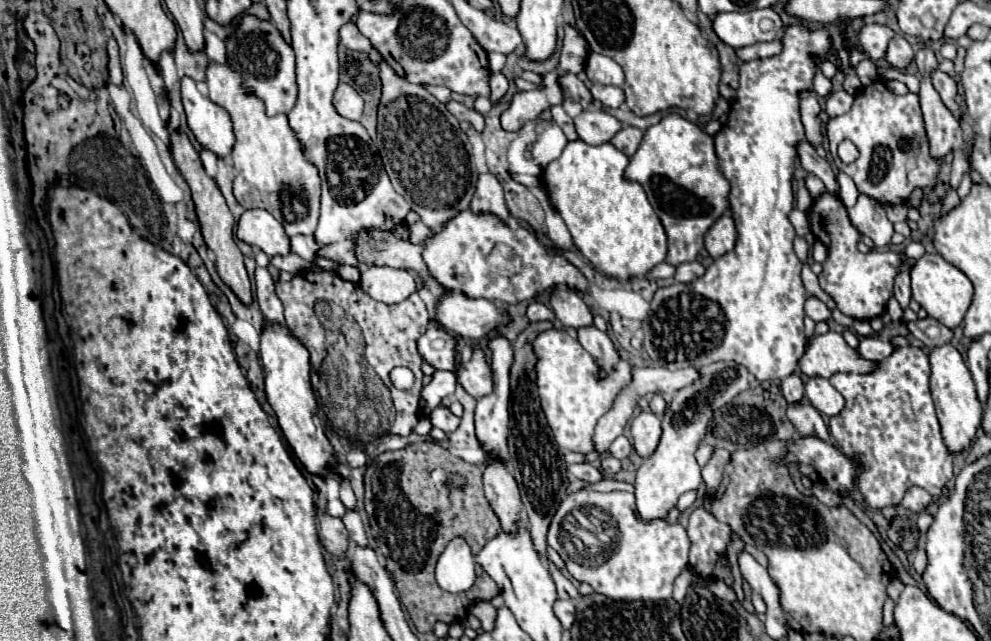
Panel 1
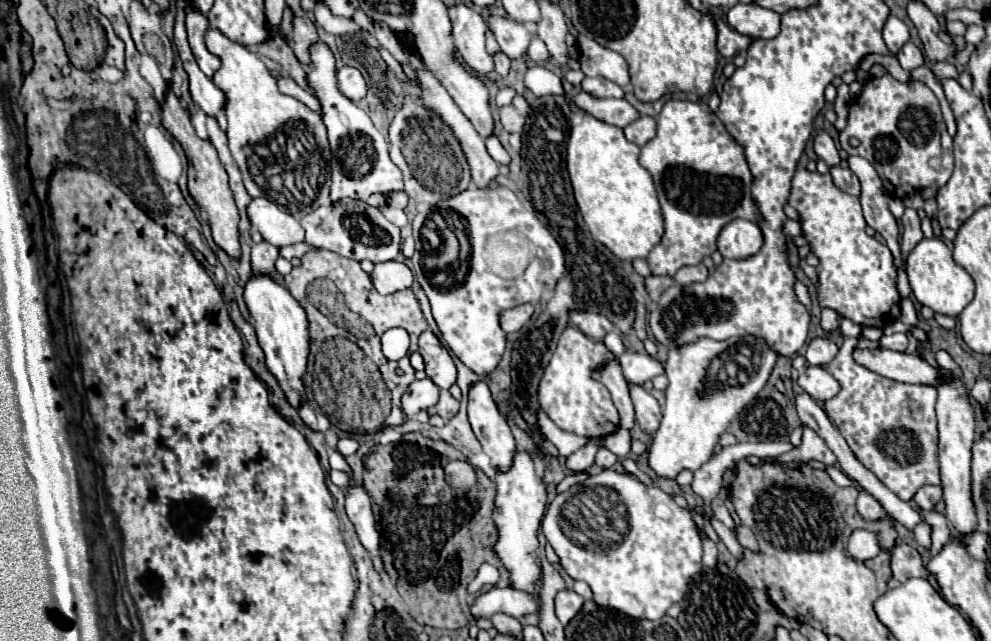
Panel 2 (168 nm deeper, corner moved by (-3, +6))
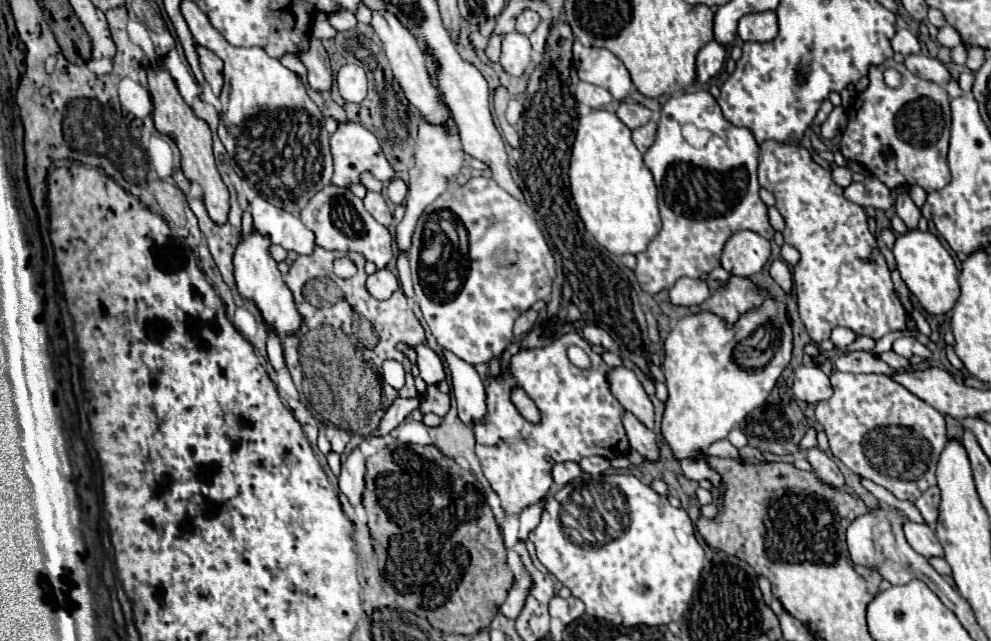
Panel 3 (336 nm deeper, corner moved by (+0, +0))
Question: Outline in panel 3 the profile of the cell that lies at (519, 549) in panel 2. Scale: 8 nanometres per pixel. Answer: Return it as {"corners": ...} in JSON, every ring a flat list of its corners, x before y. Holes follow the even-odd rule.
{"corners":[[567,333,549,347,543,349,531,349,531,351,519,351,517,355,511,357,511,375,501,375,499,379,489,379,487,385,487,417,481,423,475,423,475,437,477,437,477,457,481,461,483,473,487,481,491,483,491,489,499,495,501,499,501,509,507,515,519,515,523,509,529,505,537,503,547,495,553,478,551,476,551,464,547,458,553,461,579,461,587,455,599,455,613,459,619,455,627,455,629,451,629,441,625,435,625,429,621,425,621,413,623,407,621,403,613,397,607,375,611,367,603,363,601,355,597,355,587,341,583,341,581,335,577,333],[569,345,579,345,591,359,589,369,579,369,567,359,567,347],[515,385,523,387,527,395,535,401,535,405,541,411,541,423,533,425,527,423,519,411,513,407,509,401,509,389]]}

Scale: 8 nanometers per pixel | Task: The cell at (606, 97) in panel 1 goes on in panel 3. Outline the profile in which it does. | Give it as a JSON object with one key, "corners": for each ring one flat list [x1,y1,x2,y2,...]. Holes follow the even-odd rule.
{"corners":[[581,81,575,89,575,99,591,109,601,109,601,107,607,107,613,103,613,95,603,89,603,87,597,87,597,85,591,85,591,83,585,83]]}

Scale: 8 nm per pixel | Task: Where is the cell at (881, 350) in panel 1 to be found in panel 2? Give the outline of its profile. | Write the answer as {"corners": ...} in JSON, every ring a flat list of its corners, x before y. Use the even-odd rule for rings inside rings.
{"corners":[[892,333,892,335,884,335,880,339,880,345,892,351,904,351,908,347,908,337,904,333]]}

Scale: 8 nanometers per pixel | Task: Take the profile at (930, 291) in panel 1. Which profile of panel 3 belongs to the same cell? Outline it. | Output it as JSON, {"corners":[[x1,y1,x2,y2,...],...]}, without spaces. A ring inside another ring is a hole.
{"corners":[[909,231,905,235,899,235,893,247,893,255,897,261,897,269,901,273,901,279,905,281,907,289,915,295,919,305,931,313,931,315,945,315,949,313,957,299,959,299,959,283,957,283,957,267,949,251,941,245,941,241,931,235,929,231]]}

